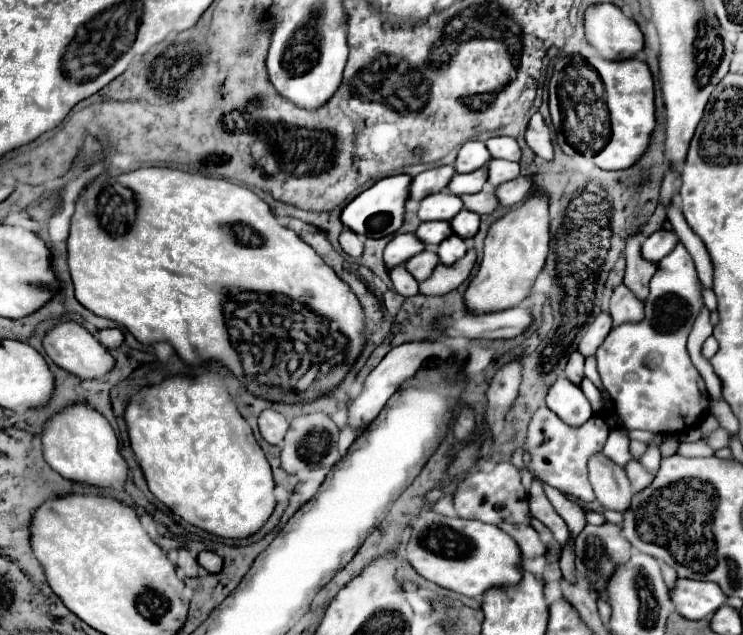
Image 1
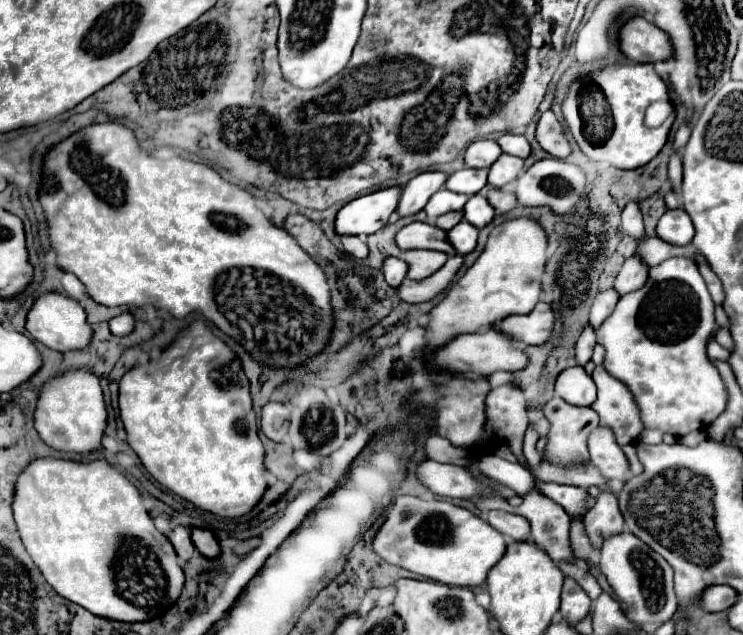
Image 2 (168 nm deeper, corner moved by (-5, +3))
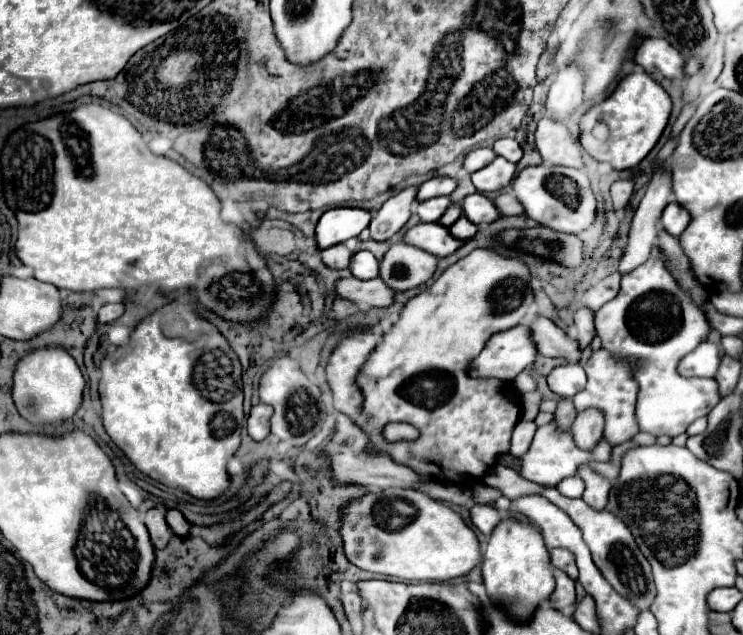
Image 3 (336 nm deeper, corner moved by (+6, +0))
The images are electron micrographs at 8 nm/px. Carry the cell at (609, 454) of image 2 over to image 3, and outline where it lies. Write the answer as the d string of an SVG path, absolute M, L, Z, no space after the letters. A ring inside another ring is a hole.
M596 409L578 411L570 431L578 447L592 449L600 441L600 435L604 433L604 413Z

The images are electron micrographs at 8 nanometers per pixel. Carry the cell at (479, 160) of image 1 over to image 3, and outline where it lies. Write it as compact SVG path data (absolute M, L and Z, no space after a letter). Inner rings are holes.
M490 147L474 149L474 151L470 151L470 153L466 155L466 159L464 159L464 169L466 169L468 173L474 173L474 171L486 167L488 163L492 163L494 157L496 157L496 153L494 153Z

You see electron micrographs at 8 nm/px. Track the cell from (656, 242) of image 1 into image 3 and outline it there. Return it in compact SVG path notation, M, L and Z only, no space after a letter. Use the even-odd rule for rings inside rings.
M668 203L660 223L662 223L662 229L666 229L670 235L680 235L688 227L690 215L684 207L680 207L680 203Z

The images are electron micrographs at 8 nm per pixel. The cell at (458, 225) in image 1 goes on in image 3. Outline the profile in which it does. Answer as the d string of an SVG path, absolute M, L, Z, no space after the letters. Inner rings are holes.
M474 193L474 195L468 195L464 201L462 201L462 209L464 209L464 215L480 225L480 223L492 223L500 217L500 211L494 207L494 203L482 195L482 193Z

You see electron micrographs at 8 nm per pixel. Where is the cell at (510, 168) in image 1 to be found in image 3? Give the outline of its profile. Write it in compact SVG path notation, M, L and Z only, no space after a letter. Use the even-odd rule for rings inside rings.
M496 157L490 165L486 165L484 169L472 173L472 183L478 191L488 193L488 191L498 191L504 189L512 177L516 173L516 165L506 161L504 157Z

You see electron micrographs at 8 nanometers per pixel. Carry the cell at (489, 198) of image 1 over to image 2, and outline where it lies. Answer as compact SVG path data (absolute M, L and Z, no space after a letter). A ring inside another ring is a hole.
M491 188L485 192L489 204L495 208L495 214L505 214L517 206L517 198L513 192L503 192L497 188Z

